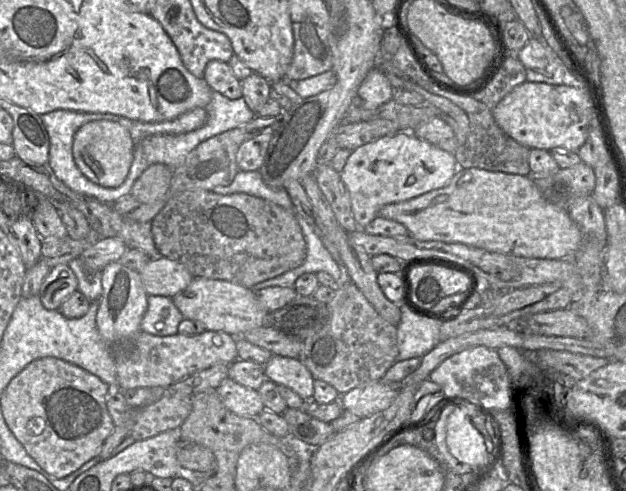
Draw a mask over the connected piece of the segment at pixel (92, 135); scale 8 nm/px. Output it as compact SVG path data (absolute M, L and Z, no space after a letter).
M96 120L77 130L73 139L72 154L79 170L91 182L105 188L118 188L130 171L135 147L130 132L124 126L115 121Z

